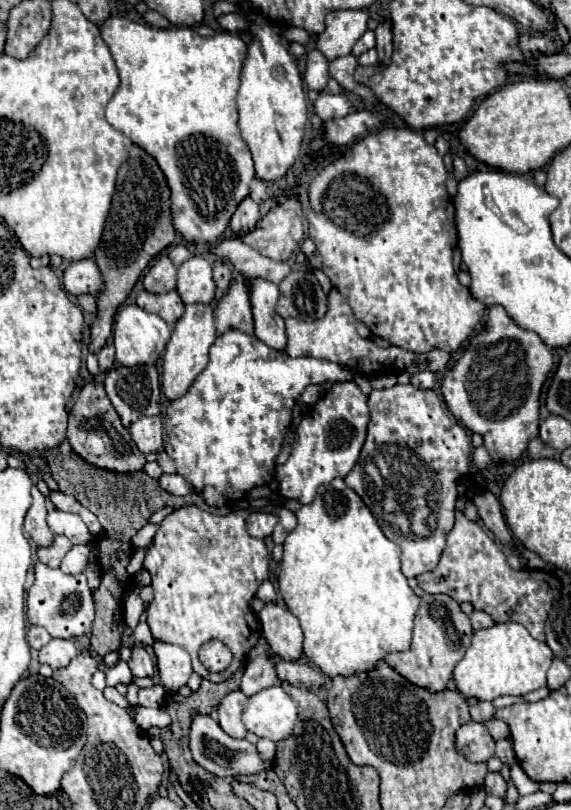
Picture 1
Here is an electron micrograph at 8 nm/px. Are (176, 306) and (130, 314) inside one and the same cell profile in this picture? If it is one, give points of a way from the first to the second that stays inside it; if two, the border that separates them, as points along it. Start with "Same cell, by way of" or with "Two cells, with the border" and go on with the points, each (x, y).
Two cells, with the border (133, 301), (140, 308), (146, 310), (146, 312), (158, 314), (162, 320), (167, 322), (167, 325), (172, 326)

